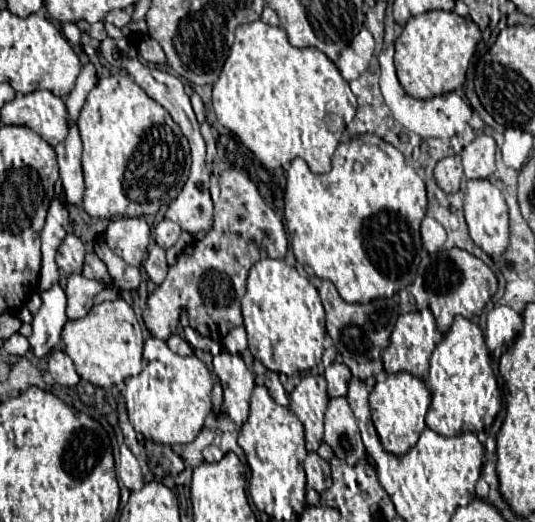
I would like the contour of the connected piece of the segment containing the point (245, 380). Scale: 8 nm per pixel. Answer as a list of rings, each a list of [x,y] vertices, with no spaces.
[[[220,353],[214,357],[214,371],[223,387],[222,412],[230,415],[240,431],[250,413],[250,395],[254,389],[254,373],[240,357]]]

